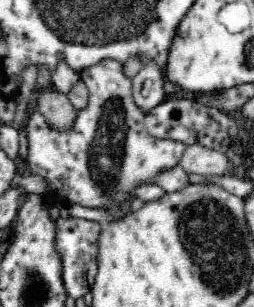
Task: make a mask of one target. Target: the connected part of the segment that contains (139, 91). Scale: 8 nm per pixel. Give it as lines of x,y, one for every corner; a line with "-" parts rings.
148,61
133,76
132,90
134,102
146,112
167,99
162,73
154,61

